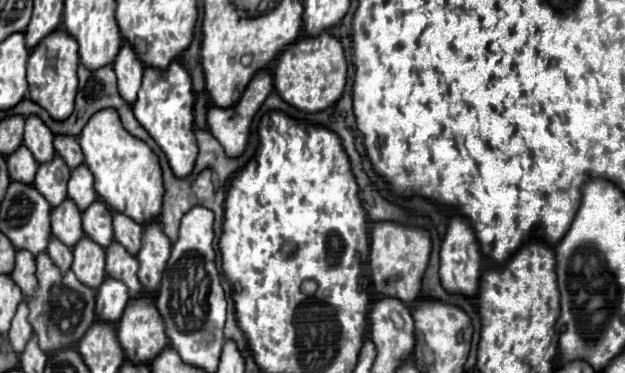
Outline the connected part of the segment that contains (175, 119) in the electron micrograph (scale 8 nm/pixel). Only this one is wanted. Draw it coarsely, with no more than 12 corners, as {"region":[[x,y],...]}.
{"region":[[146,66],[134,116],[176,176],[194,168],[194,90]]}

